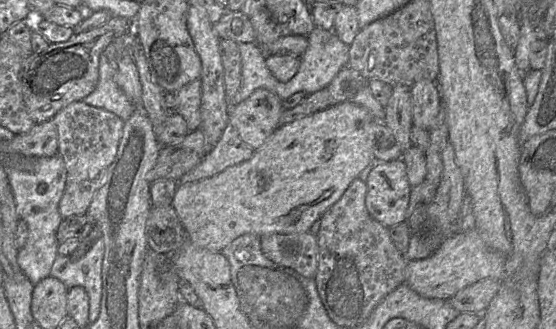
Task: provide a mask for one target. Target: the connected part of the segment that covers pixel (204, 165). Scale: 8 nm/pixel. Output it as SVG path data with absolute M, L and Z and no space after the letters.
M228 124L214 148L196 167L177 181L177 186L212 177L230 166L250 159L253 153L254 149L241 139L232 125Z

